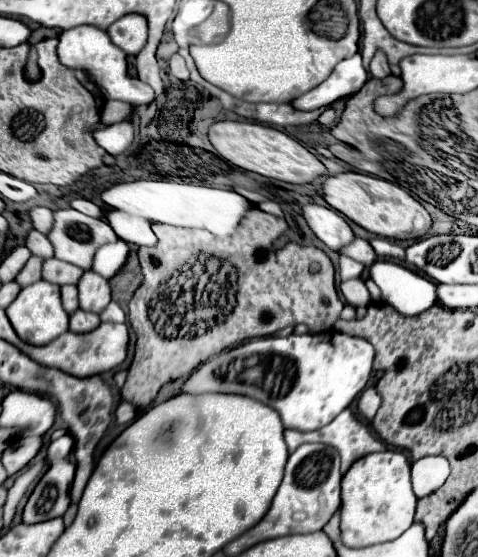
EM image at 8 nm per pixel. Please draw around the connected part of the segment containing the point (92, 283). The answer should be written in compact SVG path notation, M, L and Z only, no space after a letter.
M87 270L79 282L79 306L81 310L89 310L101 314L111 302L111 288L105 278Z

